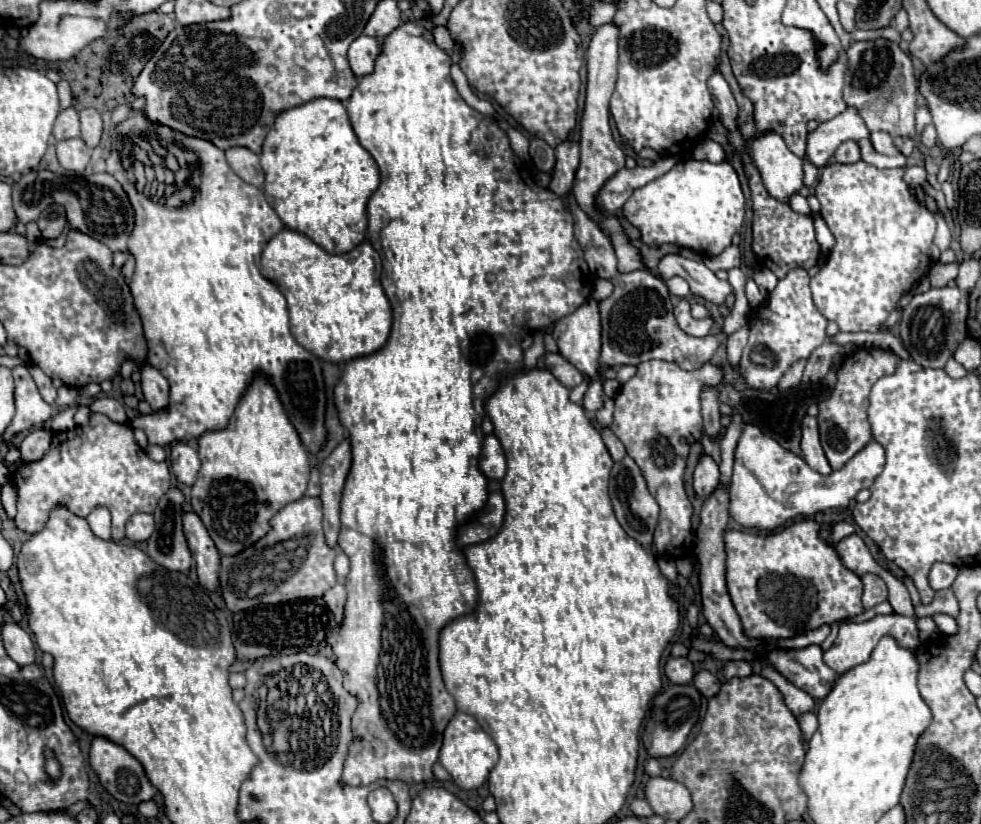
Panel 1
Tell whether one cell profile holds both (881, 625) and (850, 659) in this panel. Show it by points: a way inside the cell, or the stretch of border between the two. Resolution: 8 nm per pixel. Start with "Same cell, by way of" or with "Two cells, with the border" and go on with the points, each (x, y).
Same cell, by way of (865, 634)

